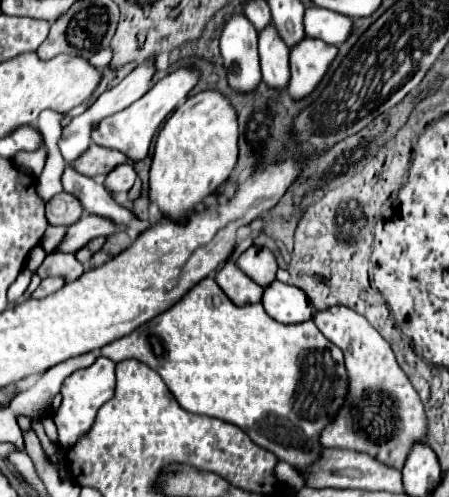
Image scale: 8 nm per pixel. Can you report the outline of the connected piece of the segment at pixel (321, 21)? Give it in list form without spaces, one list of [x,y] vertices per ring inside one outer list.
[[[307,7],[303,15],[303,29],[307,37],[321,39],[329,45],[341,45],[351,33],[353,21],[329,9]]]

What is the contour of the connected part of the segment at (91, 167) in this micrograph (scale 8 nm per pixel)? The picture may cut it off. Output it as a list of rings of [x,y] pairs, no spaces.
[[[91,145],[73,165],[75,165],[75,171],[81,171],[83,175],[101,177],[123,163],[129,163],[129,159],[127,155],[121,155],[121,151],[111,151],[107,147]]]

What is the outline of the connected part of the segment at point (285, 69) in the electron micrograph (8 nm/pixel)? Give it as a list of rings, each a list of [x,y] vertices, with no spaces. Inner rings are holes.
[[[273,23],[259,31],[259,57],[263,81],[271,89],[285,89],[289,83],[289,47]]]

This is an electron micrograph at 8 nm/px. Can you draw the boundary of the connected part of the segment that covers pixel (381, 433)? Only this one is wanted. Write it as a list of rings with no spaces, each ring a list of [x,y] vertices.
[[[343,305],[315,311],[313,321],[319,331],[343,351],[349,377],[347,399],[339,415],[335,415],[335,421],[323,429],[319,441],[323,447],[345,447],[367,453],[401,471],[413,443],[427,443],[427,415],[417,391],[399,369],[389,343],[363,315]]]

